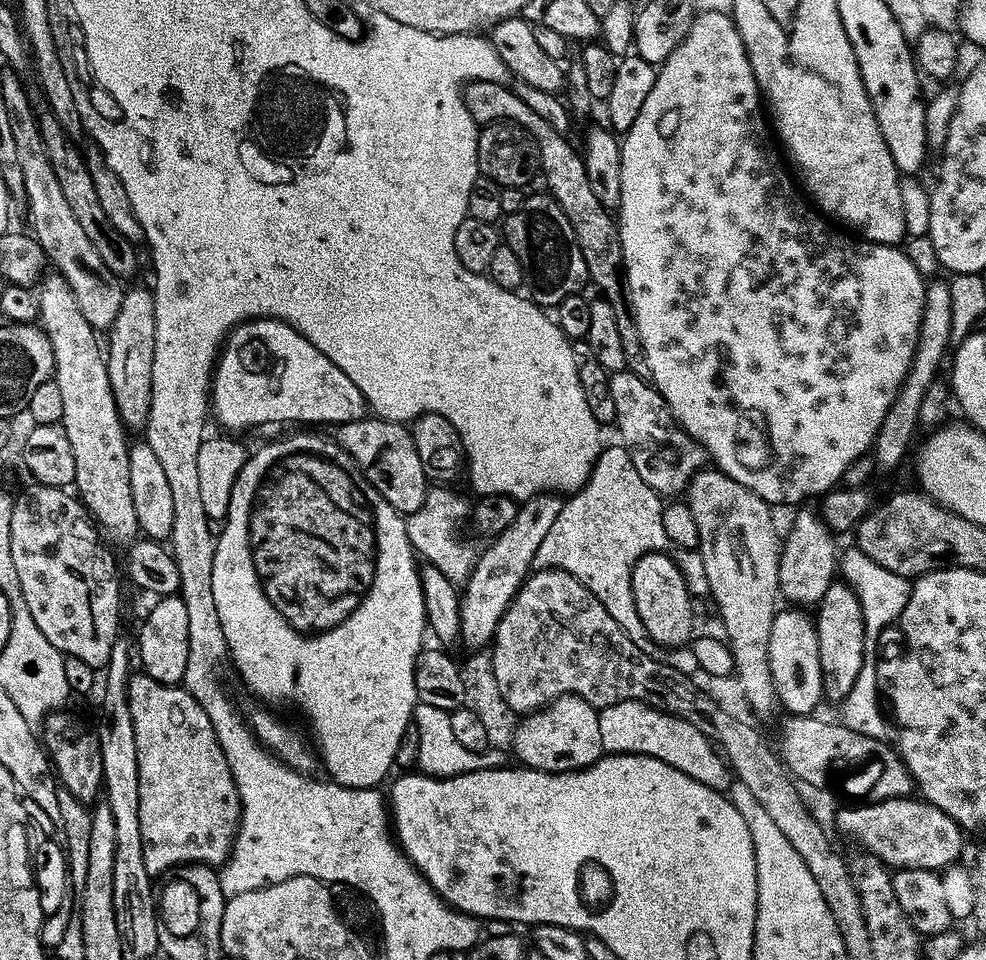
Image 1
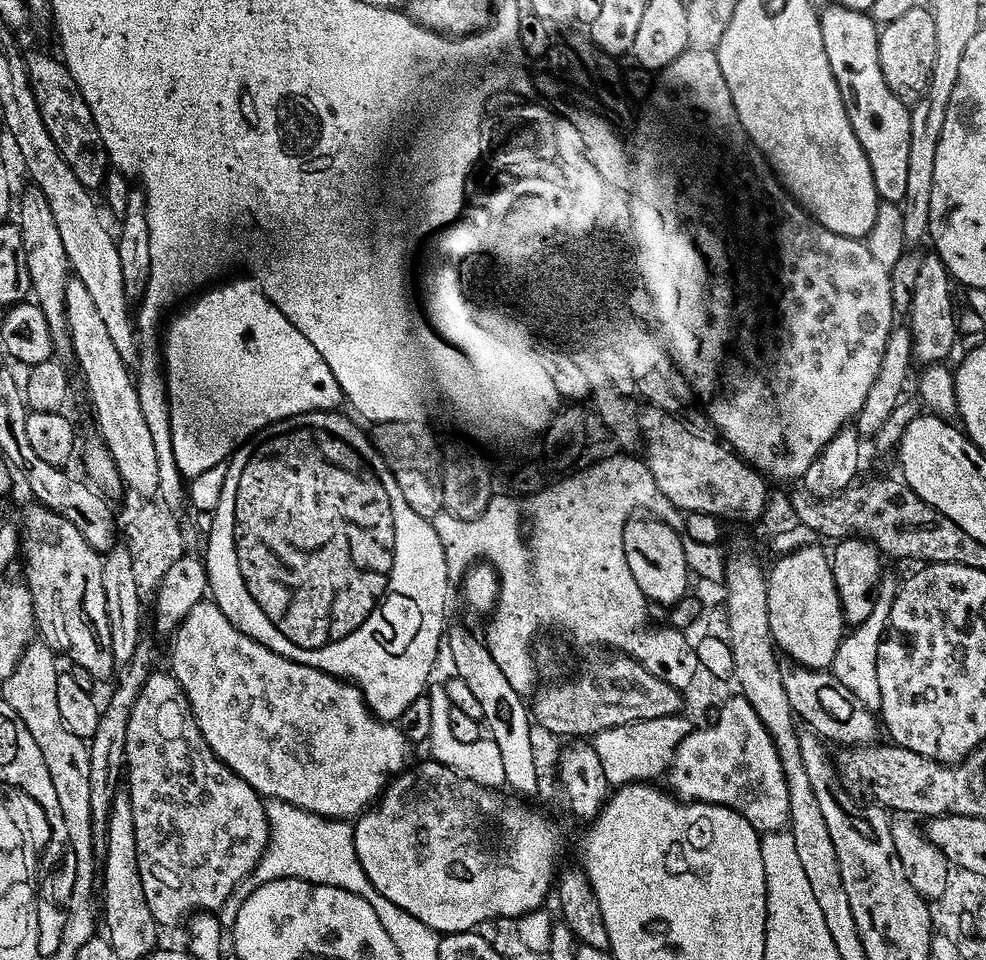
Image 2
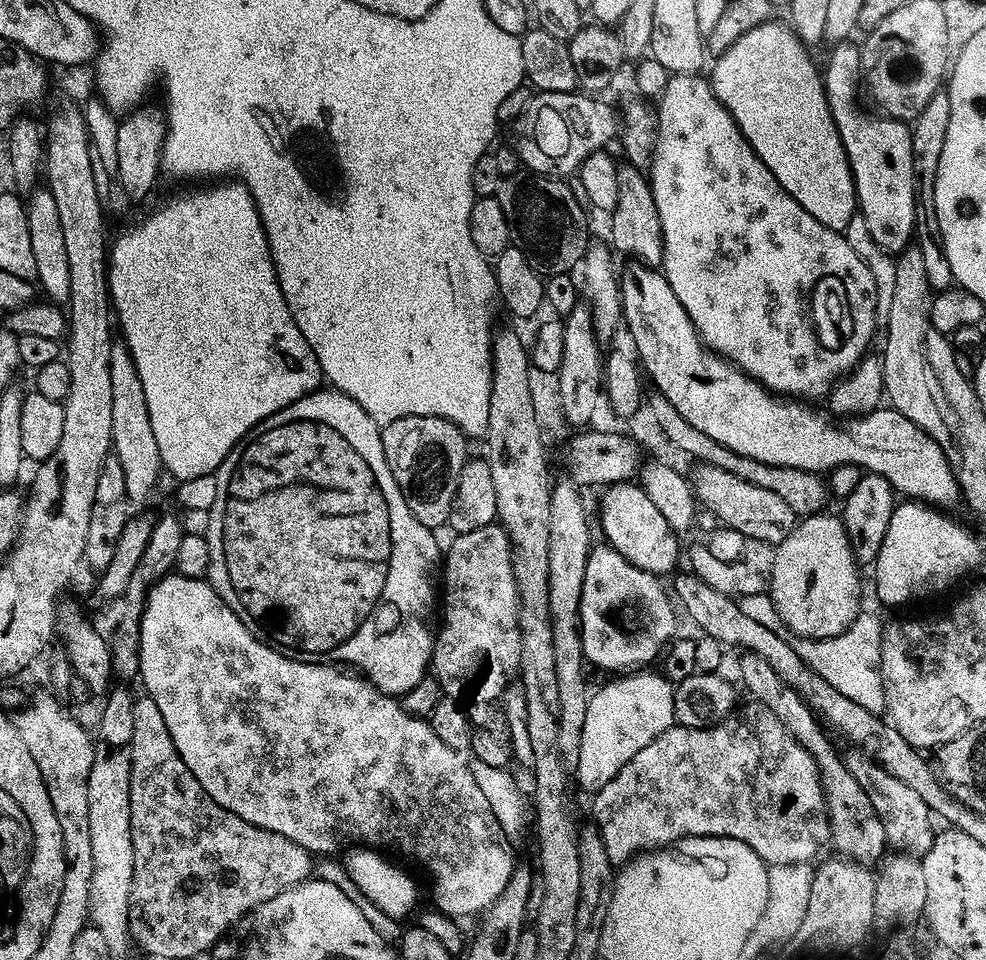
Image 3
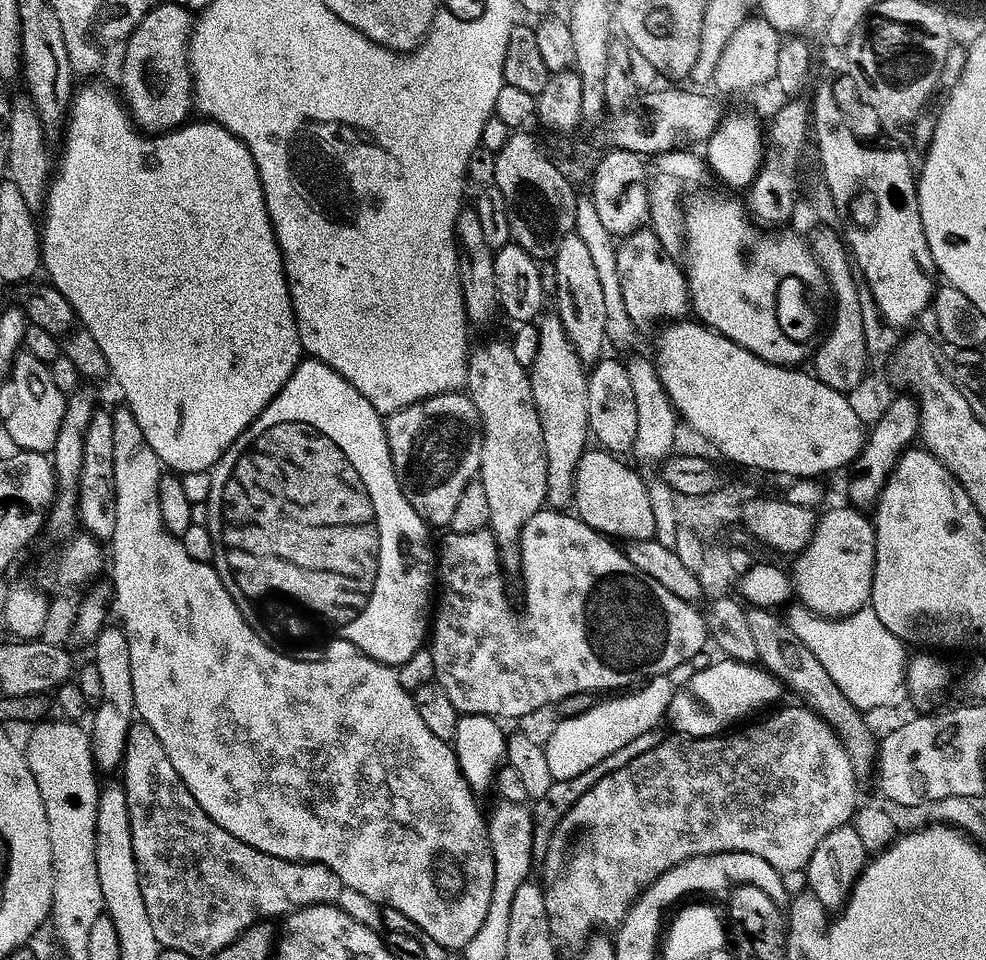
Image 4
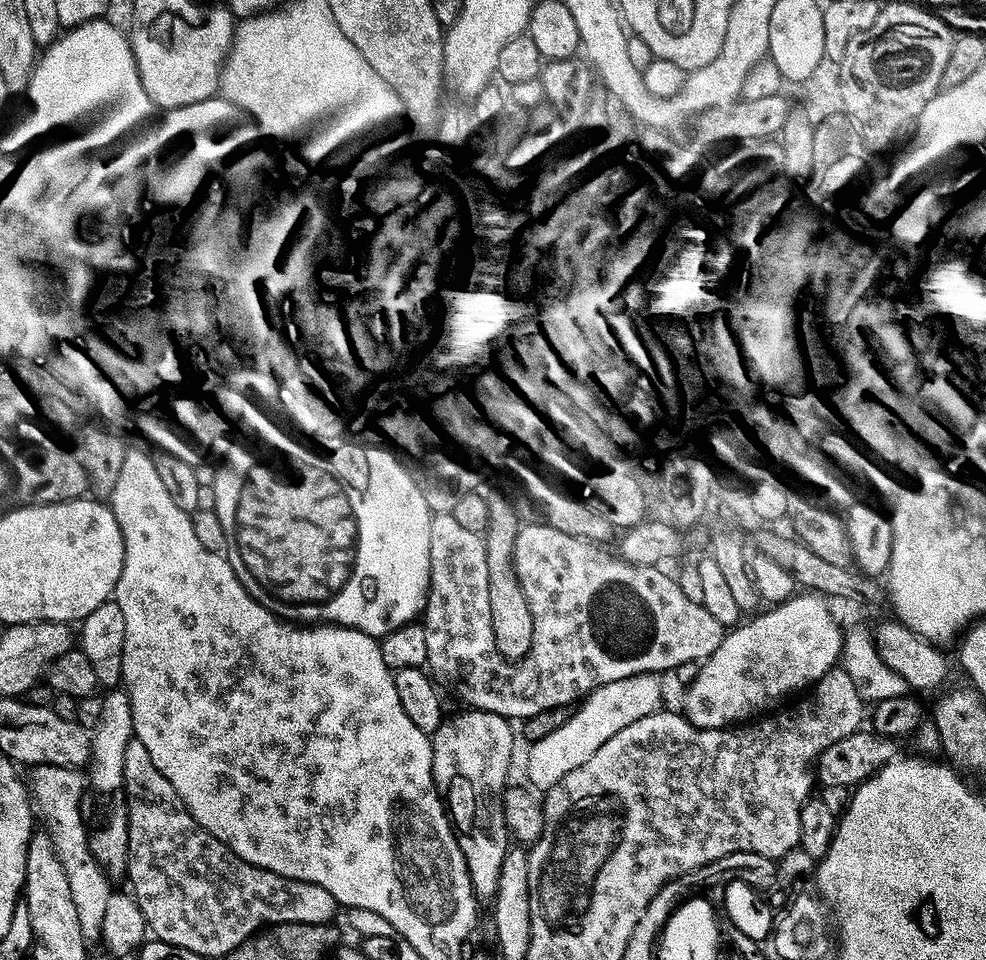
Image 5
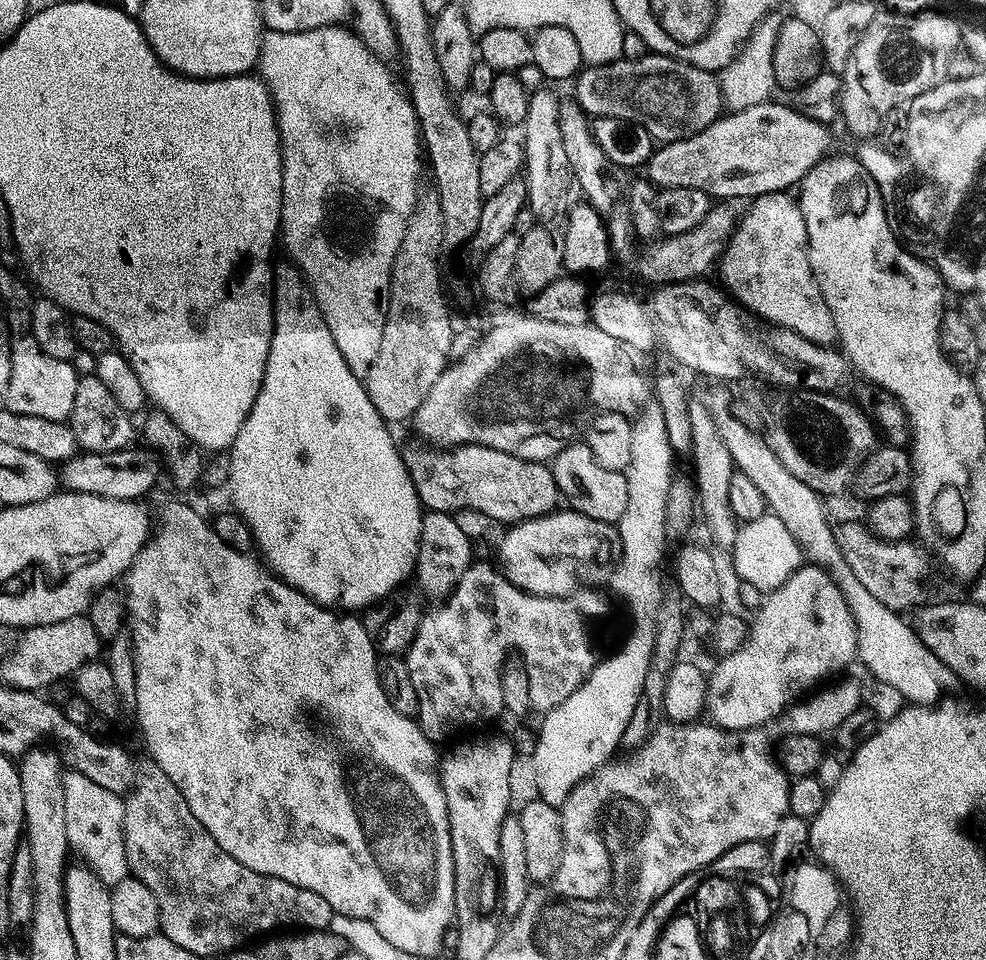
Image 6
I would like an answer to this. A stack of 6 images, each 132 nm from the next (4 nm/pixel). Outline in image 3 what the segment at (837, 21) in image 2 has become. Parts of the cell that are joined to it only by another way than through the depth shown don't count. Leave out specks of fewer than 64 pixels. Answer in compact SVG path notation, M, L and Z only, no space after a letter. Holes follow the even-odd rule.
M837 43L828 56L828 69L822 72L824 93L832 121L844 143L848 165L852 167L857 207L867 222L871 238L887 252L900 252L909 245L915 233L914 162L912 129L905 121L880 116L867 116L856 101L856 83L862 80L860 53L855 47Z

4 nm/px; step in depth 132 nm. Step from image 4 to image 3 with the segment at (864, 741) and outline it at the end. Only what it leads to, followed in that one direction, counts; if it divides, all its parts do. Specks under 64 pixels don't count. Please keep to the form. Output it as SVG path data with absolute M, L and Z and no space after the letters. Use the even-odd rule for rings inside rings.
M852 746L847 750L849 752L845 751L842 756L844 765L858 778L858 782L866 790L874 810L882 818L882 826L888 835L889 845L893 849L903 850L909 854L928 852L934 837L934 829L932 830L934 814L926 806L926 802L922 802L922 798L918 798L918 793L910 790L910 786L906 786L906 782L894 778L894 774L890 774L859 748Z

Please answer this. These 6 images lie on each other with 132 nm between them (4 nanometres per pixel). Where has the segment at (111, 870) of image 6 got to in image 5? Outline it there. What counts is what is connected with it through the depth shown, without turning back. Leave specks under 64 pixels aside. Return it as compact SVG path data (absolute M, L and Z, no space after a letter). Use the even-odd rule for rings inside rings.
M37 764L31 772L30 792L38 805L39 815L41 812L48 823L45 824L46 831L52 836L58 850L62 870L66 870L66 878L70 878L70 894L77 906L83 905L84 900L89 900L91 904L89 912L86 912L86 926L91 933L99 933L102 914L106 914L106 902L112 897L114 888L113 885L108 885L110 880L104 871L104 865L94 858L89 829L84 829L84 791L89 791L89 777L79 768L49 764Z

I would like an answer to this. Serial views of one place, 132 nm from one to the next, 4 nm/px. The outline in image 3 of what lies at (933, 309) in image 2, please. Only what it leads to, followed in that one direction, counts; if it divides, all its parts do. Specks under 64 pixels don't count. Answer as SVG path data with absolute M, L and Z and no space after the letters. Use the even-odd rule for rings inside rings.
M941 90L935 92L930 102L926 102L922 114L917 116L911 125L914 198L916 199L914 244L922 250L922 258L926 258L926 278L934 290L951 288L954 284L950 262L946 262L946 254L938 230L938 214L934 206L934 182L938 174L938 158L942 158L942 145L946 143L946 126L950 126L950 98L947 91Z

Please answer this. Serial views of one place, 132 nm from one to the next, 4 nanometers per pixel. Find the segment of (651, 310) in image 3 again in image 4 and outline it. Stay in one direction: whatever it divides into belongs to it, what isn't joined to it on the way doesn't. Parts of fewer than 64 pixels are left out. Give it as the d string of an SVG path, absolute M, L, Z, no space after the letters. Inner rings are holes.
M681 318L659 329L655 367L679 419L685 425L688 423L702 439L709 440L726 459L744 468L777 472L789 478L824 478L827 472L836 472L848 463L849 467L863 452L866 424L854 412L845 393L826 386L811 371L800 372L804 370L766 362L750 350L739 348L721 332L690 321Z

